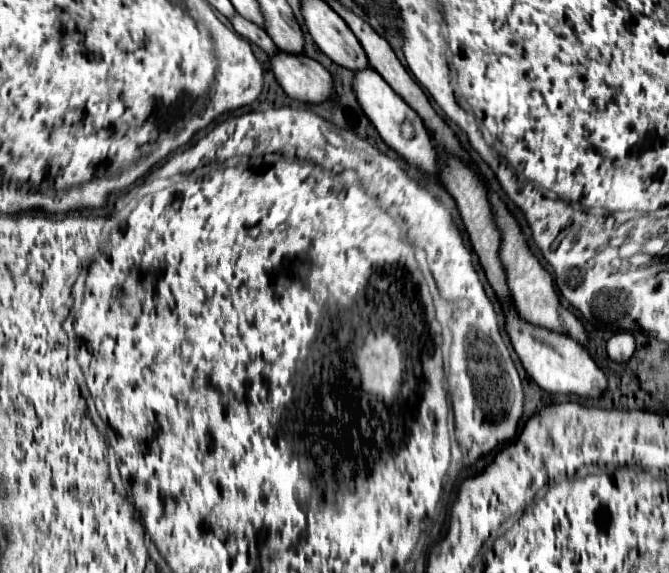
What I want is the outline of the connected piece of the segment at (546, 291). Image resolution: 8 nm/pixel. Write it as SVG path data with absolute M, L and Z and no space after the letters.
M489 193L489 201L491 201L493 211L495 211L495 221L497 221L499 229L501 229L501 237L503 237L503 241L501 241L501 261L505 263L505 271L509 273L509 289L511 289L517 313L525 321L529 321L531 325L543 327L543 329L549 329L549 331L561 333L561 335L565 333L565 335L573 337L575 341L579 341L585 349L589 349L589 341L587 341L587 333L585 333L583 323L559 303L559 297L557 297L557 293L553 289L551 275L539 265L537 257L529 251L517 221L509 215L507 207L503 205L503 201L495 193Z

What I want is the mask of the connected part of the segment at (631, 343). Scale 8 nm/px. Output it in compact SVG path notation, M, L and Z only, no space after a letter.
M617 333L607 341L607 353L613 361L625 363L635 351L635 339L631 333Z

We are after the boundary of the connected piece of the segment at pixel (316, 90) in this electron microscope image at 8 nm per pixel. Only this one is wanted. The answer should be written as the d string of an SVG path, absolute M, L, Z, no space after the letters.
M281 49L267 57L277 83L289 97L309 103L321 103L331 97L331 75L311 57L291 55Z

